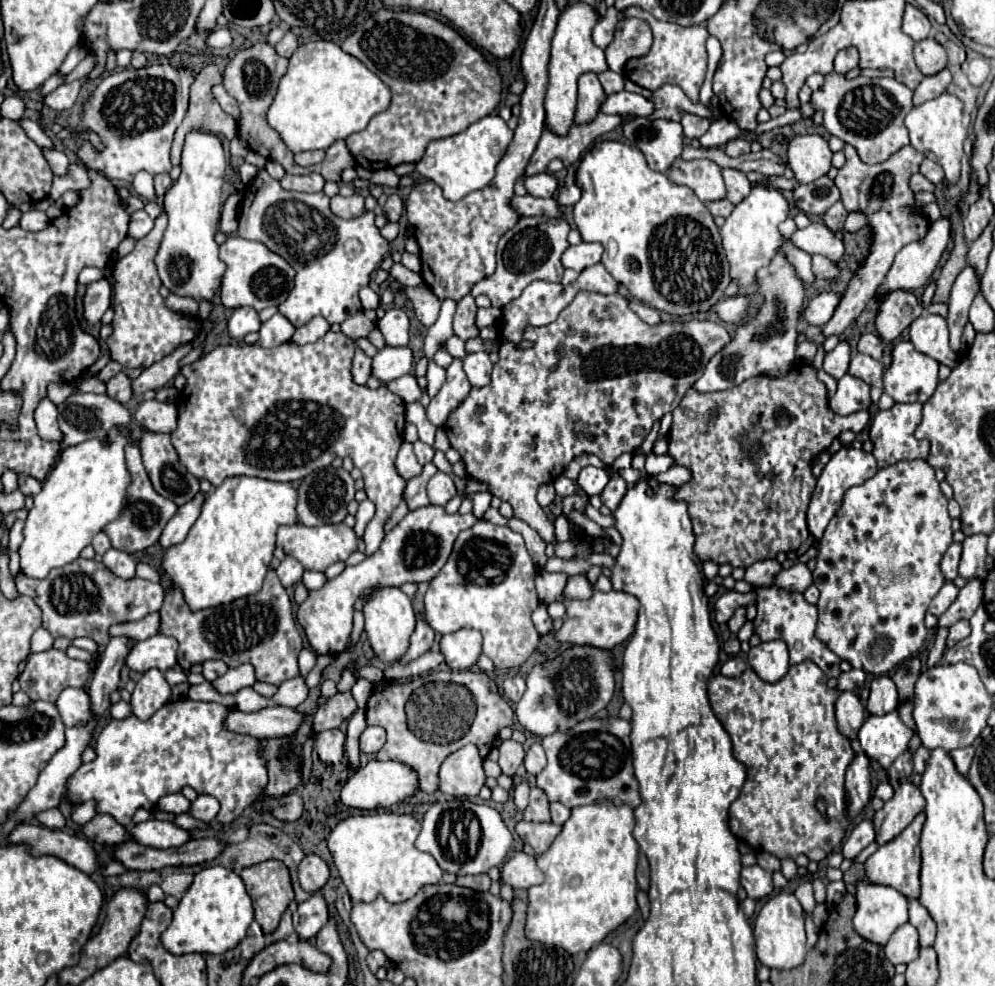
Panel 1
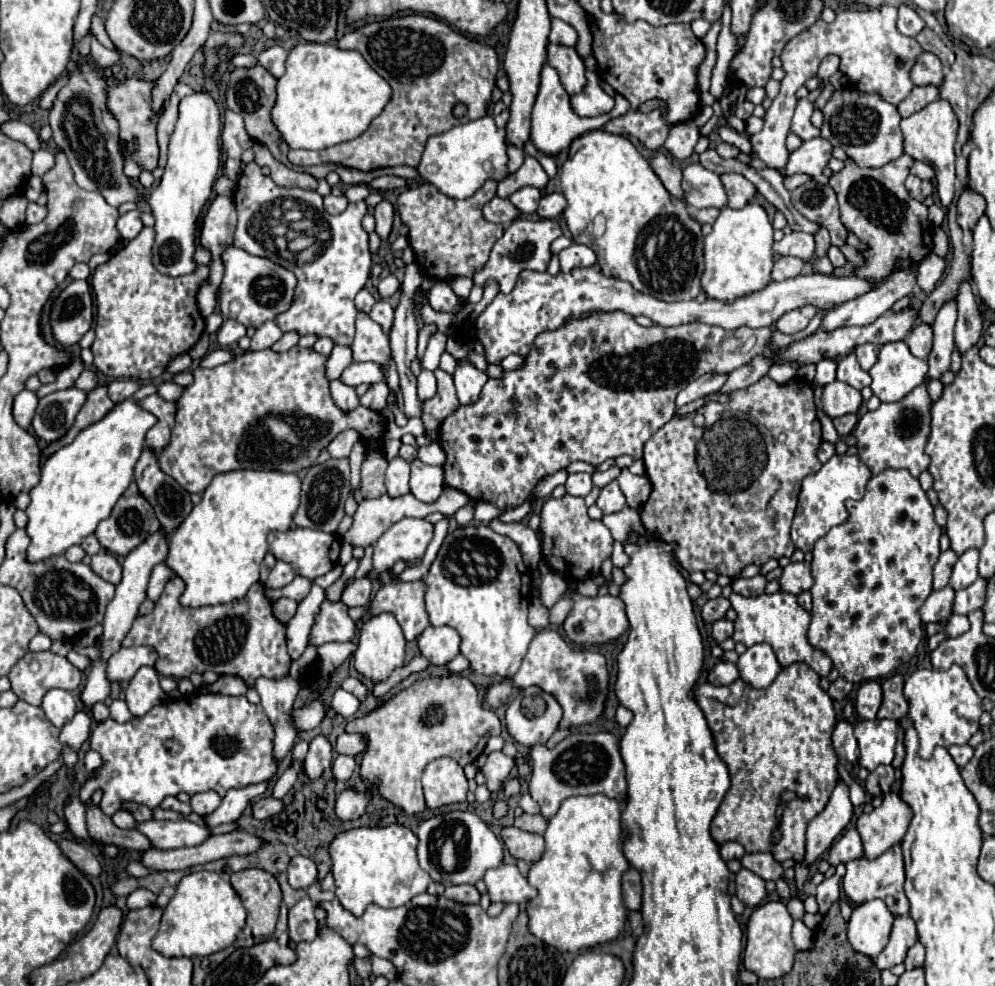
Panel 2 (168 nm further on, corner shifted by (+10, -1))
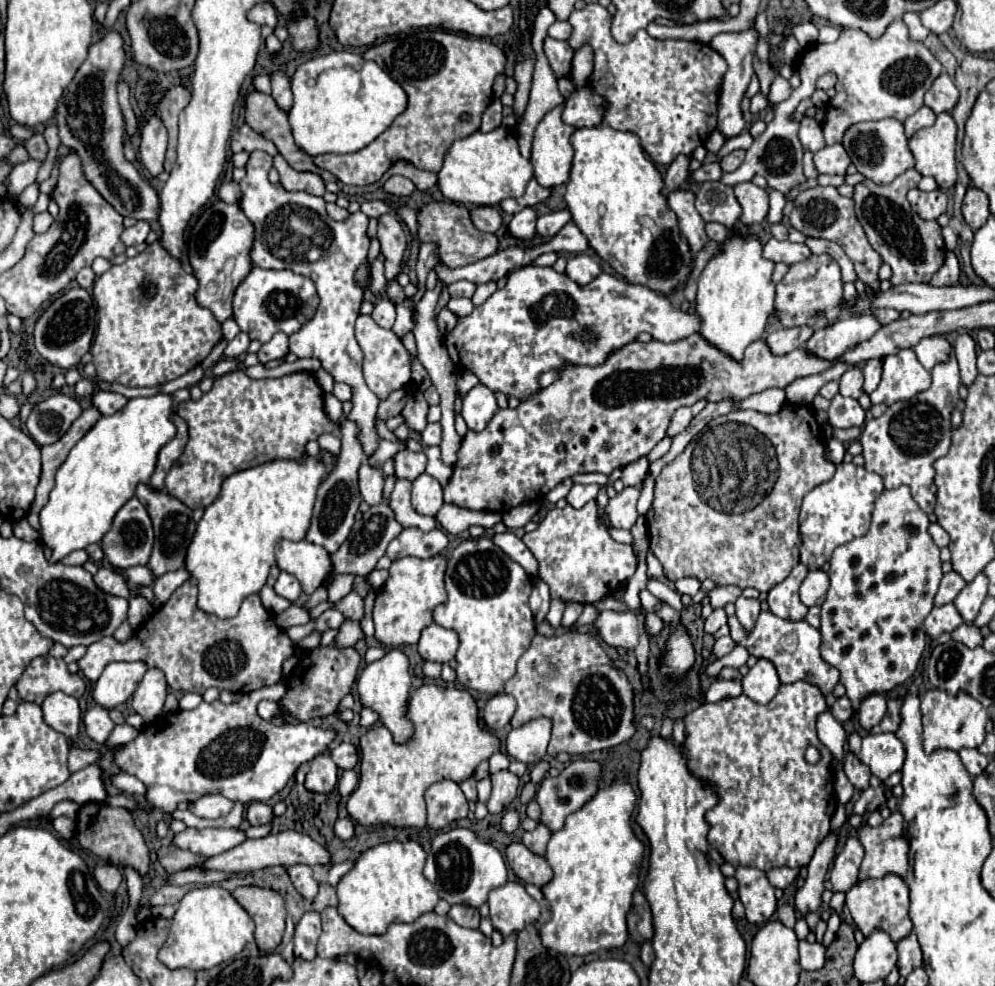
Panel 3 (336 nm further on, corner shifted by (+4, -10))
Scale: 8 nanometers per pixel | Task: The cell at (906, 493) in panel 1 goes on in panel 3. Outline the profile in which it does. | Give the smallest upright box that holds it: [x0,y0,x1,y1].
[821,485,943,711]

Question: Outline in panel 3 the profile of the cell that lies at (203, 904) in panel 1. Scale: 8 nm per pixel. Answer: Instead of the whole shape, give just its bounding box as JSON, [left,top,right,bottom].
[159,885,255,969]

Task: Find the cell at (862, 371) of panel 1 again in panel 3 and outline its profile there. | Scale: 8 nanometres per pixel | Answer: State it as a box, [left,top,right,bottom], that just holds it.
[839,367,865,399]

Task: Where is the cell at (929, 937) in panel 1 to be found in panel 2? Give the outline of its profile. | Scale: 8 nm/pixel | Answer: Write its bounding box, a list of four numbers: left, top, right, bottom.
[903,942,925,970]

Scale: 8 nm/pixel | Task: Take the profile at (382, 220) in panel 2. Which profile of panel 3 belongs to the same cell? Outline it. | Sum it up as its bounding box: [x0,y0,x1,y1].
[377,215,407,281]

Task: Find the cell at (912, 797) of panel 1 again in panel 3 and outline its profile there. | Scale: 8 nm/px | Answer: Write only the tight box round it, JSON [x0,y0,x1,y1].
[859,811,909,879]

